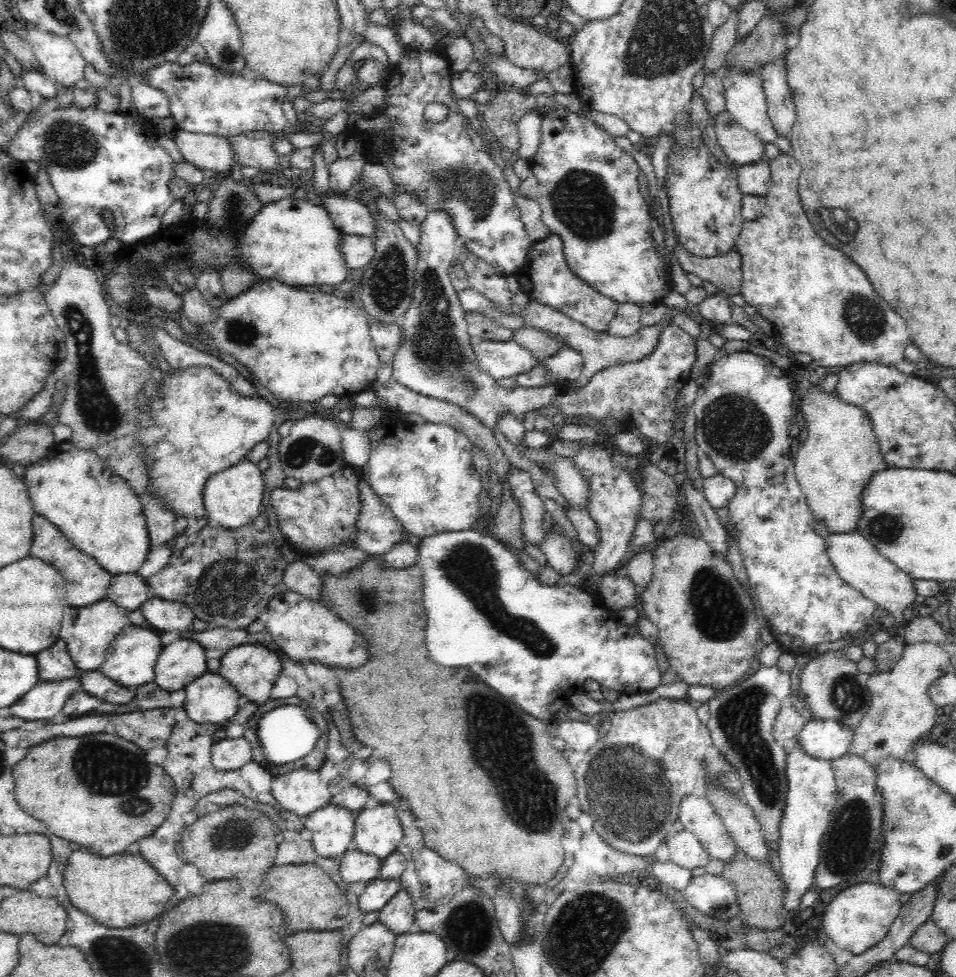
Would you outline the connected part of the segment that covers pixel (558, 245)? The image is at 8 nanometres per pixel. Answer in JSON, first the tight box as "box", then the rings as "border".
{"box":[526,234,621,332],"border":[[[552,234],[545,240],[534,243],[529,250],[527,261],[528,274],[526,276],[530,280],[528,294],[532,295],[536,301],[562,311],[589,329],[605,332],[608,323],[614,318],[621,304],[600,294],[570,270],[564,256],[564,241],[560,236]]]}

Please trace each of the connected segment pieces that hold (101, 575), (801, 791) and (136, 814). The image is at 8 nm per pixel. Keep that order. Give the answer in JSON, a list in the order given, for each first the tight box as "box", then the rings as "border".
[{"box":[32,516,113,608],"border":[[[34,516],[34,522],[32,524],[34,524],[32,556],[34,558],[40,558],[40,560],[46,560],[48,564],[56,566],[56,570],[66,570],[66,572],[60,572],[60,574],[70,584],[68,590],[66,590],[68,592],[70,606],[76,608],[90,606],[107,597],[109,584],[113,577],[112,574],[104,570],[104,567],[101,567],[90,555],[72,546],[68,542],[68,539],[63,534],[60,534],[60,530],[56,526],[52,526],[52,523],[48,522],[46,518]]]},{"box":[774,737,837,909],"border":[[[795,737],[784,746],[785,777],[787,780],[785,803],[779,824],[779,850],[774,855],[777,870],[787,891],[783,909],[798,909],[800,897],[812,887],[816,865],[820,858],[823,834],[826,832],[837,800],[837,784],[831,761],[814,758],[801,748]]]},{"box":[11,732,175,857],"border":[[[106,732],[84,734],[78,738],[54,737],[50,742],[56,742],[56,748],[42,750],[44,748],[42,744],[34,746],[32,750],[28,750],[24,760],[18,762],[11,771],[15,782],[16,804],[30,816],[46,823],[54,836],[68,842],[78,842],[82,844],[81,848],[88,849],[93,855],[109,857],[125,852],[130,844],[137,842],[138,838],[152,834],[169,815],[171,802],[175,797],[172,778],[160,765],[148,763],[145,751],[137,744]]]}]

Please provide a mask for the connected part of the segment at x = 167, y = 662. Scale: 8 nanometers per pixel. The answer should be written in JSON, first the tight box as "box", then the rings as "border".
{"box":[153,638,208,692],"border":[[[179,638],[168,646],[162,645],[154,665],[153,681],[158,685],[158,688],[166,692],[182,690],[189,682],[208,671],[205,665],[207,659],[204,651],[205,648],[194,639]]]}

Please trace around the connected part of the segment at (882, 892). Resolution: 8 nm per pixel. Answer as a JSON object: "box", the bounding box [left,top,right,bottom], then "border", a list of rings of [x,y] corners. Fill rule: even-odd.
{"box":[821,883,900,956],"border":[[[857,883],[839,892],[824,909],[821,927],[823,935],[834,941],[836,947],[848,950],[854,956],[862,955],[866,950],[877,946],[888,934],[899,914],[900,893],[881,884]]]}

